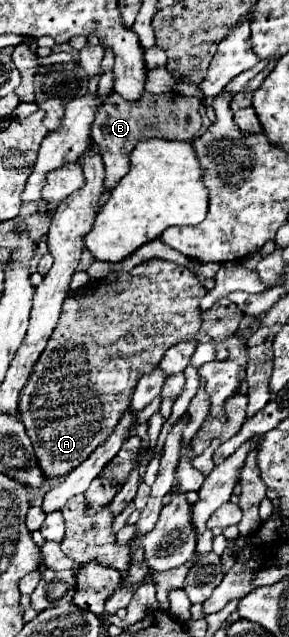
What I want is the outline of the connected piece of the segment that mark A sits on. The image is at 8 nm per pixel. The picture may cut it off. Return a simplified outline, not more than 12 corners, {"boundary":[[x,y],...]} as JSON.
{"boundary":[[163,259],[63,301],[19,395],[47,479],[113,433],[197,335],[207,293]]}

